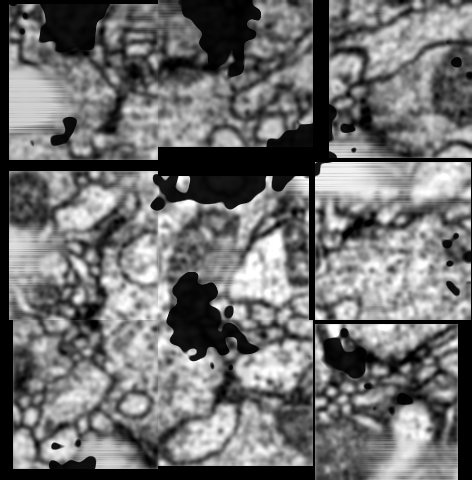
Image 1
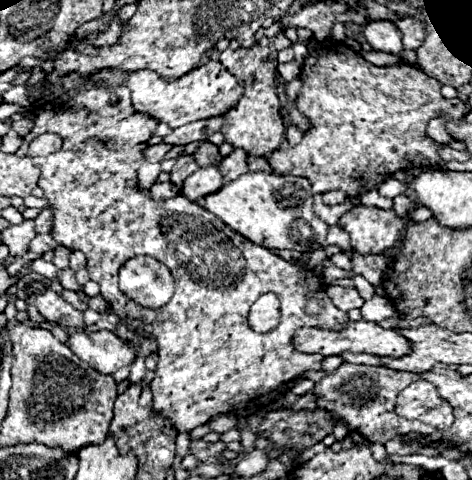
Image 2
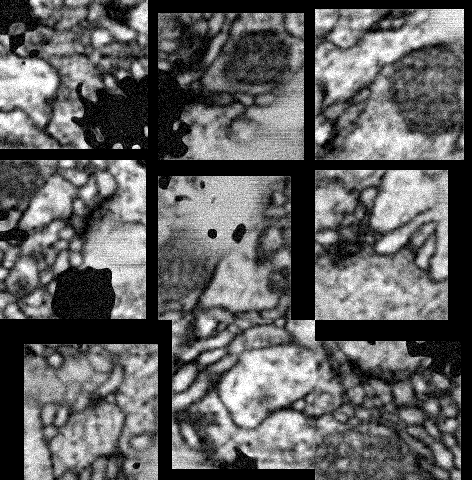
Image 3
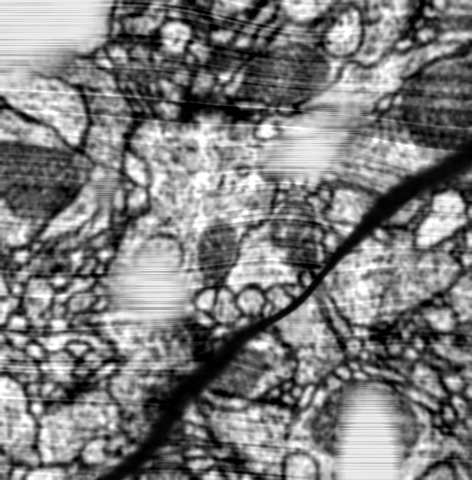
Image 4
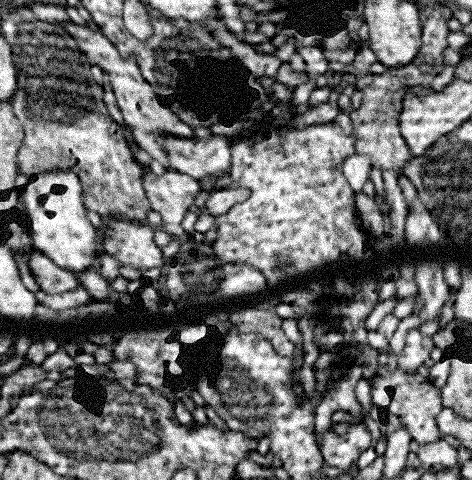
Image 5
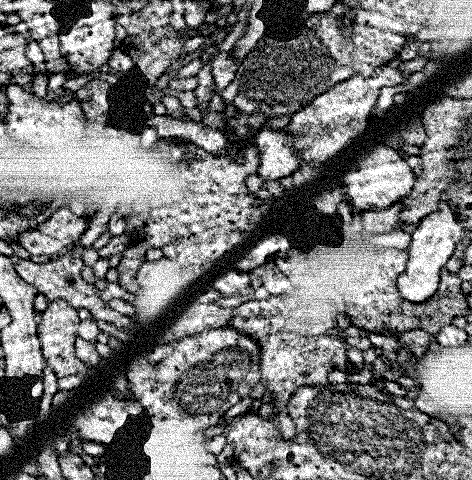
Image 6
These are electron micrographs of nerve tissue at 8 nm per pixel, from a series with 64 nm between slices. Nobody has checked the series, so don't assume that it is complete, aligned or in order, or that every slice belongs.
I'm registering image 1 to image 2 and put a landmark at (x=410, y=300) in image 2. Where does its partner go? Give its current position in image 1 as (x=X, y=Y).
(x=378, y=114)

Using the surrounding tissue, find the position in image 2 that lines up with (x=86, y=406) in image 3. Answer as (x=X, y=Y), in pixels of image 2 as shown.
(x=9, y=193)

